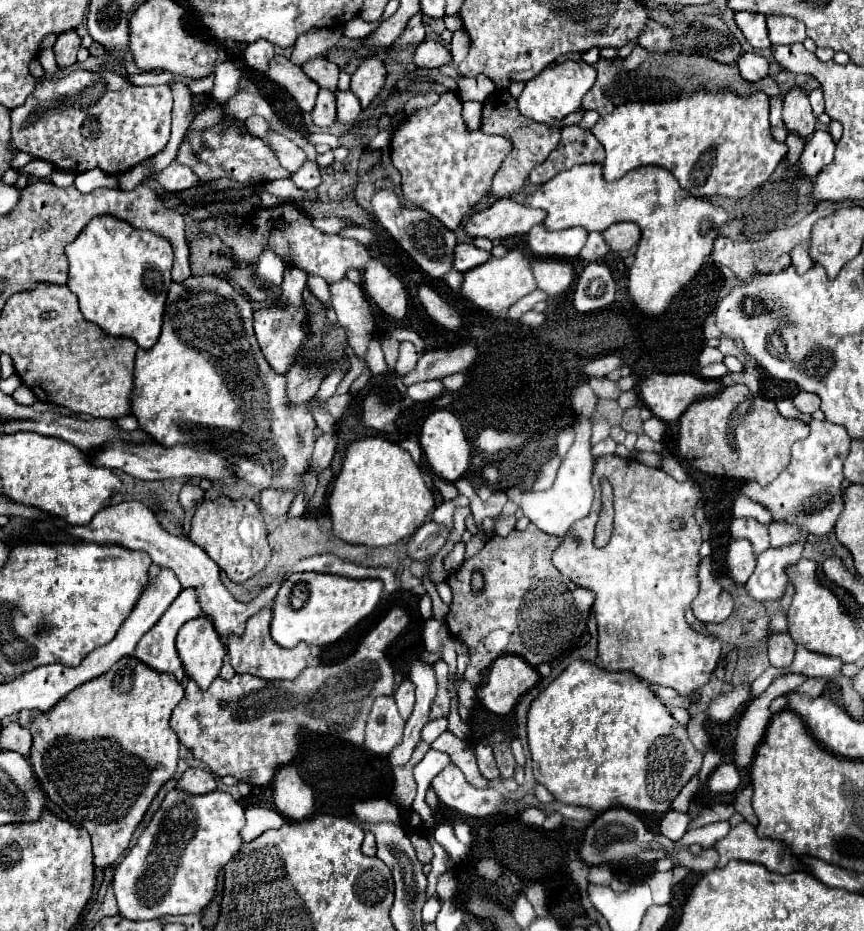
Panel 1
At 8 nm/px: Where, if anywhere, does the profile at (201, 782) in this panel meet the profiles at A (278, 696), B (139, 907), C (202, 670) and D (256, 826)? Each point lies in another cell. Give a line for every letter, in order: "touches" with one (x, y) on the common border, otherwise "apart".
A: touches (210, 771)
B: touches (195, 793)
C: apart
D: apart

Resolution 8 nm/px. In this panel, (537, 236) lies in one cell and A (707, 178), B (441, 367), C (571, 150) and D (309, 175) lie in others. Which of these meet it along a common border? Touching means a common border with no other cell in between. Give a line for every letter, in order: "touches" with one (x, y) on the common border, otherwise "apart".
A: apart
B: apart
C: apart
D: apart

